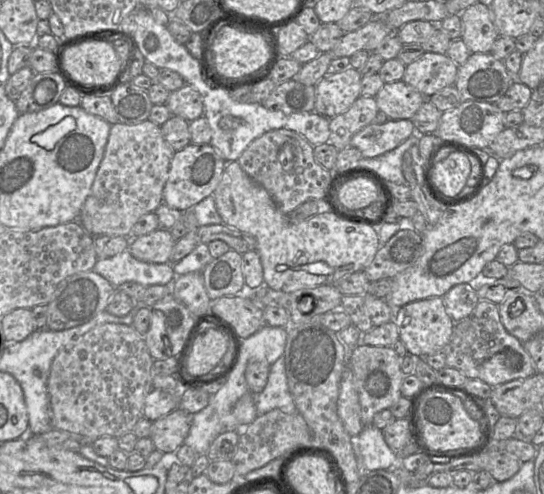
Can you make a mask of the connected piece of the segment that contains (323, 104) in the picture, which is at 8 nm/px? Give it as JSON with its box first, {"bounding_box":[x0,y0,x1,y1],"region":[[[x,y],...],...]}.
{"bounding_box":[314,67,361,119],"region":[[[352,67],[321,78],[315,85],[314,111],[328,119],[344,113],[360,97],[361,79],[359,70]]]}

